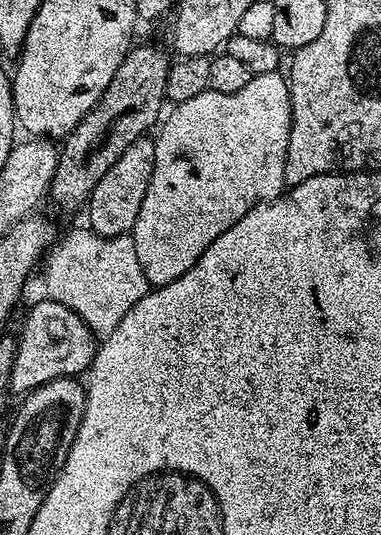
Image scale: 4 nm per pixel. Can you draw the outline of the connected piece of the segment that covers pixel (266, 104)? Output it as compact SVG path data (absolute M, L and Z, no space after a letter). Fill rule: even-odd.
M253 74L246 86L233 94L203 90L198 96L179 103L180 114L159 127L164 138L155 139L153 177L130 231L138 264L142 266L149 287L166 286L178 280L198 261L202 252L222 236L222 232L242 220L242 216L249 214L258 203L270 202L283 195L292 109L287 81L276 80L276 74Z

